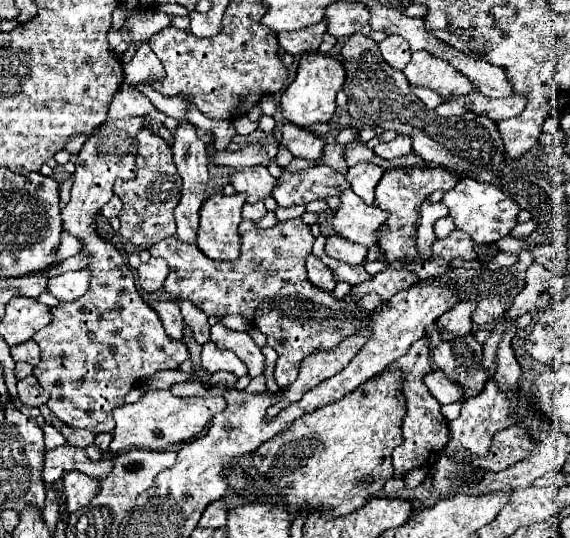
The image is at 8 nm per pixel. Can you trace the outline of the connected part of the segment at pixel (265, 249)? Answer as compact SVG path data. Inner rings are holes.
M302 218L278 222L274 228L256 228L248 230L241 235L240 258L232 262L216 262L204 256L198 246L180 242L178 238L166 238L154 246L150 246L150 254L154 258L164 258L170 266L170 276L176 276L178 290L166 290L172 298L190 300L194 302L206 316L228 316L228 314L240 314L244 316L250 326L258 328L266 334L268 346L272 346L278 352L278 362L274 370L274 378L280 388L286 388L290 382L296 380L300 362L310 356L314 350L330 350L334 348L342 338L352 334L356 330L354 312L350 312L348 300L334 300L330 292L318 290L308 278L306 278L306 258L312 252L314 236L310 232L310 226L302 222Z

